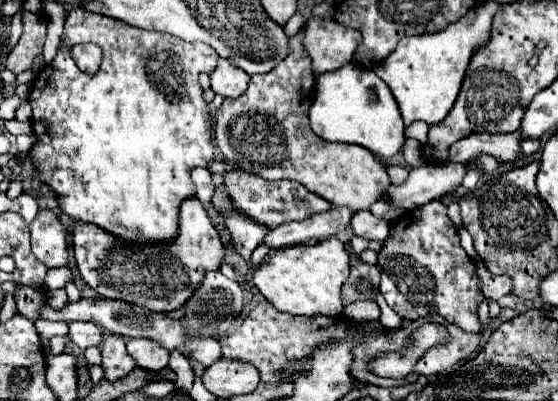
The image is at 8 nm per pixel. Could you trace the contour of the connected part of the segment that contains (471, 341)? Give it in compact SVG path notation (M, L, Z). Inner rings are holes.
M448 325L450 331L450 341L436 345L434 349L430 349L414 367L414 373L410 377L406 377L406 381L414 381L414 377L418 375L442 376L454 370L454 366L458 361L466 359L468 355L472 355L478 347L480 347L480 339L482 333L468 333L464 329L458 329L456 325ZM432 353L436 359L432 359Z

